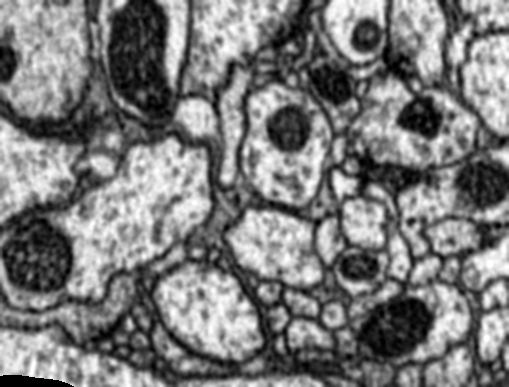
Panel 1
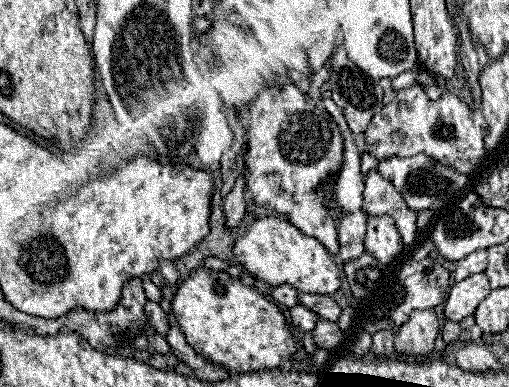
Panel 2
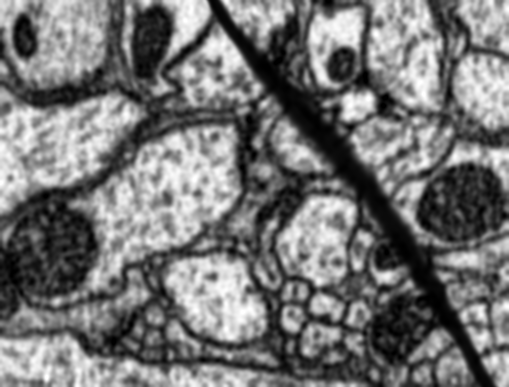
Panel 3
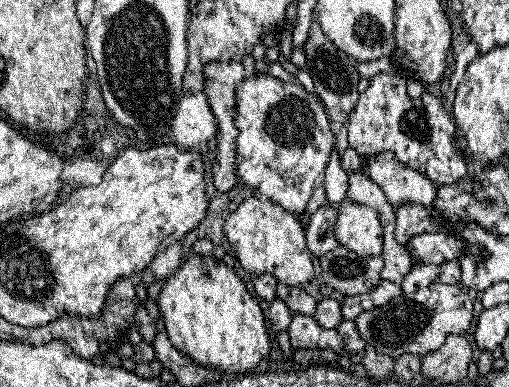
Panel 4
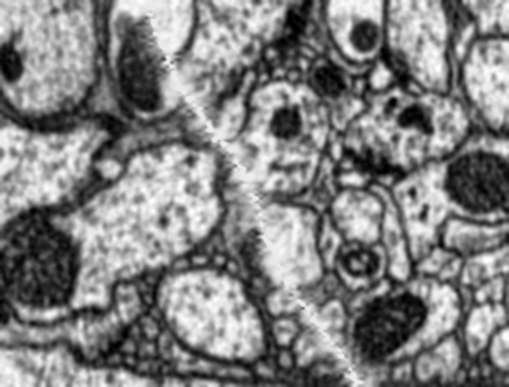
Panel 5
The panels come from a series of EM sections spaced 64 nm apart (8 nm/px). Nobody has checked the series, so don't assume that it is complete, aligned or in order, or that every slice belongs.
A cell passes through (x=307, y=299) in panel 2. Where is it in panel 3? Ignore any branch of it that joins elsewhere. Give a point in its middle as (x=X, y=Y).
(x=323, y=305)

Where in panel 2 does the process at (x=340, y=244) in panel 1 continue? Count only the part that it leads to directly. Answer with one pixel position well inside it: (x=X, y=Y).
(x=352, y=229)

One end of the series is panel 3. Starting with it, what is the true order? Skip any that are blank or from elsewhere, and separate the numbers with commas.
3, 5, 1, 4, 2

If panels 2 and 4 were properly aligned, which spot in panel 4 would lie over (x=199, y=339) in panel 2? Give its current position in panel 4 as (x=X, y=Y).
(x=185, y=345)

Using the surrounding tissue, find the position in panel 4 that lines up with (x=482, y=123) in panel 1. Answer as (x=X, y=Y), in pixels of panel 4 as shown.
(x=471, y=139)

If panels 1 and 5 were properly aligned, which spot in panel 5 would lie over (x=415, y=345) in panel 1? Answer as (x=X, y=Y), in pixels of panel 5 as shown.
(x=408, y=335)

